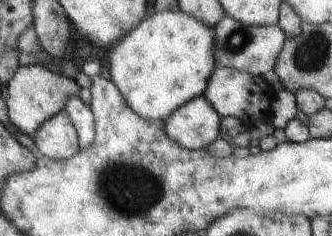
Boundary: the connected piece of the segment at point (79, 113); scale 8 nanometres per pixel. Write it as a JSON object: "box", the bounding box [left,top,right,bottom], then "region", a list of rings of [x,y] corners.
{"box":[65,94,96,150],"region":[[[78,94],[69,96],[65,111],[72,119],[73,126],[76,127],[81,142],[80,150],[89,148],[96,138],[96,115],[93,113],[92,107],[83,103]]]}

